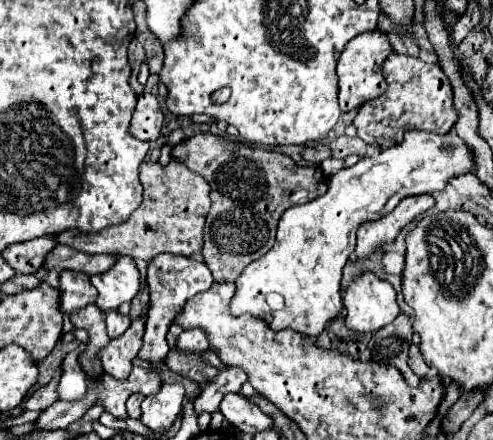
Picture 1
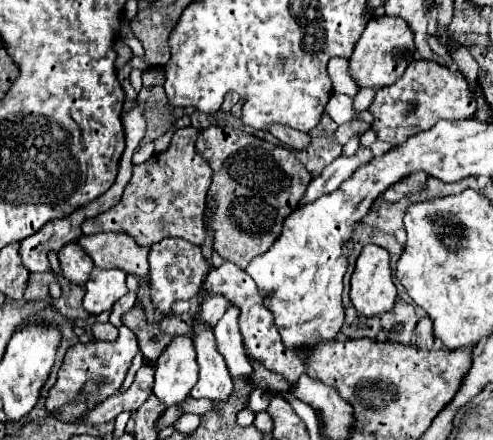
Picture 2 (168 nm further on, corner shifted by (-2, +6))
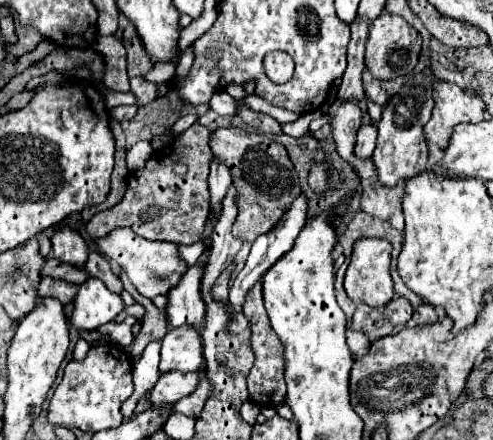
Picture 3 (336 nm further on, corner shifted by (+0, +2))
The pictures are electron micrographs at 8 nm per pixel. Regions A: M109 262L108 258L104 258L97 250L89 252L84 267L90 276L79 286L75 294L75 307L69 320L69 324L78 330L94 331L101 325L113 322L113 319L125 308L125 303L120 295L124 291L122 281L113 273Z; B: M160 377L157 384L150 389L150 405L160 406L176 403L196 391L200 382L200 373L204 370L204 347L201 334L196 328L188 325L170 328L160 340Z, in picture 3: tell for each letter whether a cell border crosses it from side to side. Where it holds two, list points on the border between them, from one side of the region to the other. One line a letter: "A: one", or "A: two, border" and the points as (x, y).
A: two, border (90, 276), (97, 277), (113, 292), (119, 294)
B: two, border (203, 366), (201, 365), (196, 370), (187, 372), (166, 371), (160, 373)

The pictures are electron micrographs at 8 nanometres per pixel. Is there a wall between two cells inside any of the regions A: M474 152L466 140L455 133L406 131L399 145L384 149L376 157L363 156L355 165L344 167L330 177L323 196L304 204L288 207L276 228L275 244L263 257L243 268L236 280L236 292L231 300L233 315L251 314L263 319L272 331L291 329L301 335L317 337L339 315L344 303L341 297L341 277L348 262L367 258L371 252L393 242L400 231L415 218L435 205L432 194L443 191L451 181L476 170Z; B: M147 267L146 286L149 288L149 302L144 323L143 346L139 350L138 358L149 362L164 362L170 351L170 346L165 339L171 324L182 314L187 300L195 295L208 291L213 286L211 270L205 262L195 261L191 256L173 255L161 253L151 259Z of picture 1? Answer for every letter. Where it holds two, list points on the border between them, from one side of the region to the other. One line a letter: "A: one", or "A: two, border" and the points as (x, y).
A: two, border (431, 194), (404, 197), (379, 218), (363, 223), (355, 234), (355, 246), (350, 257)
B: one

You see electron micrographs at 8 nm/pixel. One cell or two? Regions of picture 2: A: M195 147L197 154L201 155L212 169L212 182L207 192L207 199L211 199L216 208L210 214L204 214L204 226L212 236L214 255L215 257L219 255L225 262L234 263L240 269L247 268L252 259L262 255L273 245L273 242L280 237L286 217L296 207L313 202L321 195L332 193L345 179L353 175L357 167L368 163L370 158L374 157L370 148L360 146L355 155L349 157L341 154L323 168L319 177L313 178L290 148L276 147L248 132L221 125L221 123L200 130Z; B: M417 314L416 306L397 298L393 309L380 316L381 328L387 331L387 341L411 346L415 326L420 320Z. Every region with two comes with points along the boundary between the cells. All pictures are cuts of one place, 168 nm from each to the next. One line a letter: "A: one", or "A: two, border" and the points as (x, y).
A: two, border (313, 178), (306, 186), (306, 190), (300, 200), (301, 203)
B: one

